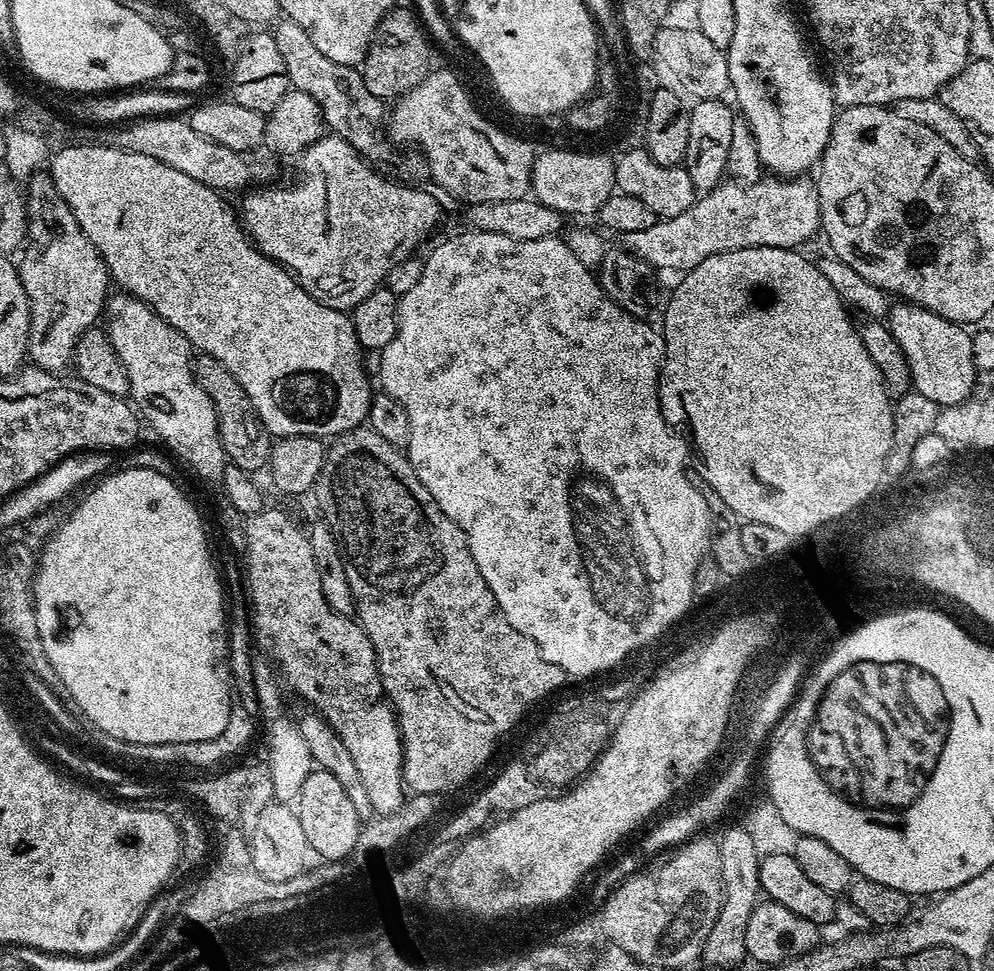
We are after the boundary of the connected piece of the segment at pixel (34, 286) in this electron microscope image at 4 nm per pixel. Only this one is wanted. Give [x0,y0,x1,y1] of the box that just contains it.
[18,170,110,374]

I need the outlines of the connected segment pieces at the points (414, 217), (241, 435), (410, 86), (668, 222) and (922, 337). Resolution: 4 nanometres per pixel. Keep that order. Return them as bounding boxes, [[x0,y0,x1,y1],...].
[[238,134,440,313],[192,355,274,474],[362,6,430,102],[619,175,821,274],[886,302,976,409]]

